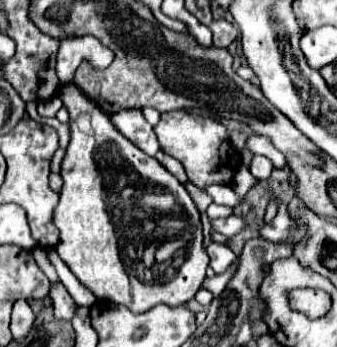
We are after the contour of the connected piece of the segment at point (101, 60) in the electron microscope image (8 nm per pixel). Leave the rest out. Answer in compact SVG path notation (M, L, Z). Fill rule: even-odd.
M92 36L62 40L56 56L56 74L60 78L60 86L72 84L74 72L82 60L88 60L98 68L106 68L114 60L114 54L106 46L100 46Z

